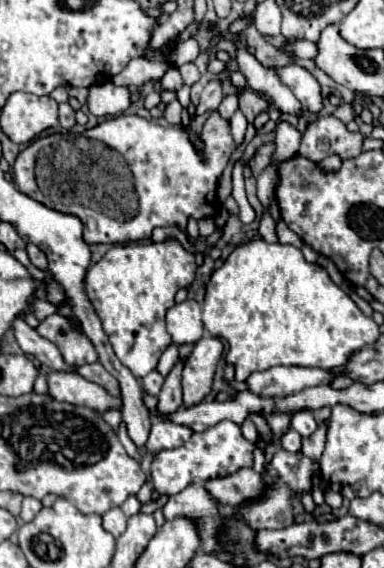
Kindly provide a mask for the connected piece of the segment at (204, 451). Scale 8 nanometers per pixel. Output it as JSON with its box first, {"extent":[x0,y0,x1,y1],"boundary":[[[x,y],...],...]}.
{"extent":[151,420,255,496],"boundary":[[[221,420],[219,424],[215,424],[213,428],[201,432],[201,434],[191,434],[191,438],[183,446],[157,452],[151,462],[151,480],[159,494],[173,496],[173,494],[179,494],[181,490],[185,490],[195,480],[207,482],[213,478],[229,476],[241,468],[251,468],[253,450],[255,450],[255,444],[249,442],[247,438],[243,438],[241,428],[235,422]]]}

